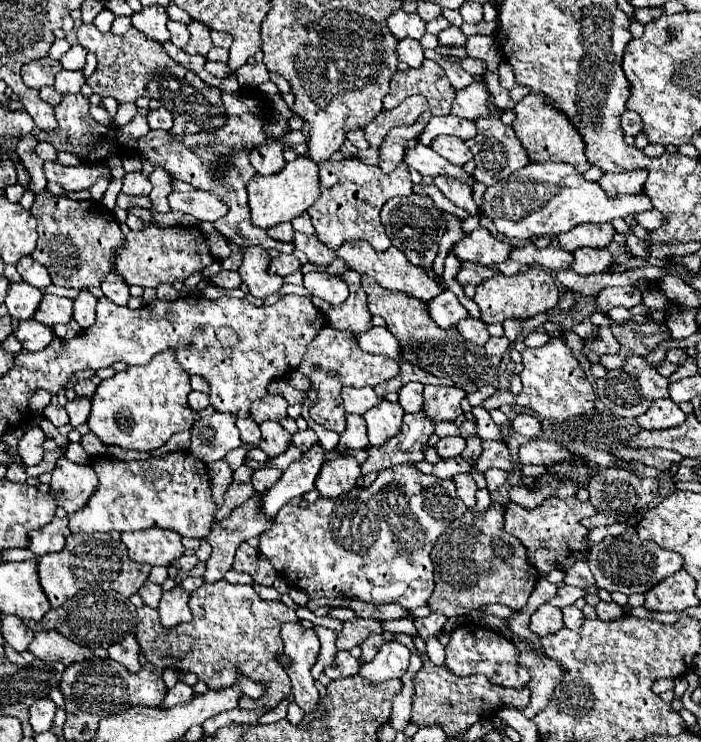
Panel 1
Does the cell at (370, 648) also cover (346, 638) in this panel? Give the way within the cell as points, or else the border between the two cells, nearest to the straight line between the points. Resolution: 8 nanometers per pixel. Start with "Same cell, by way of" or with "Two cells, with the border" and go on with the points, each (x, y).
Two cells, with the border (360, 646), (360, 644), (362, 644), (362, 642), (365, 642), (366, 638), (369, 638), (372, 634), (383, 634)

